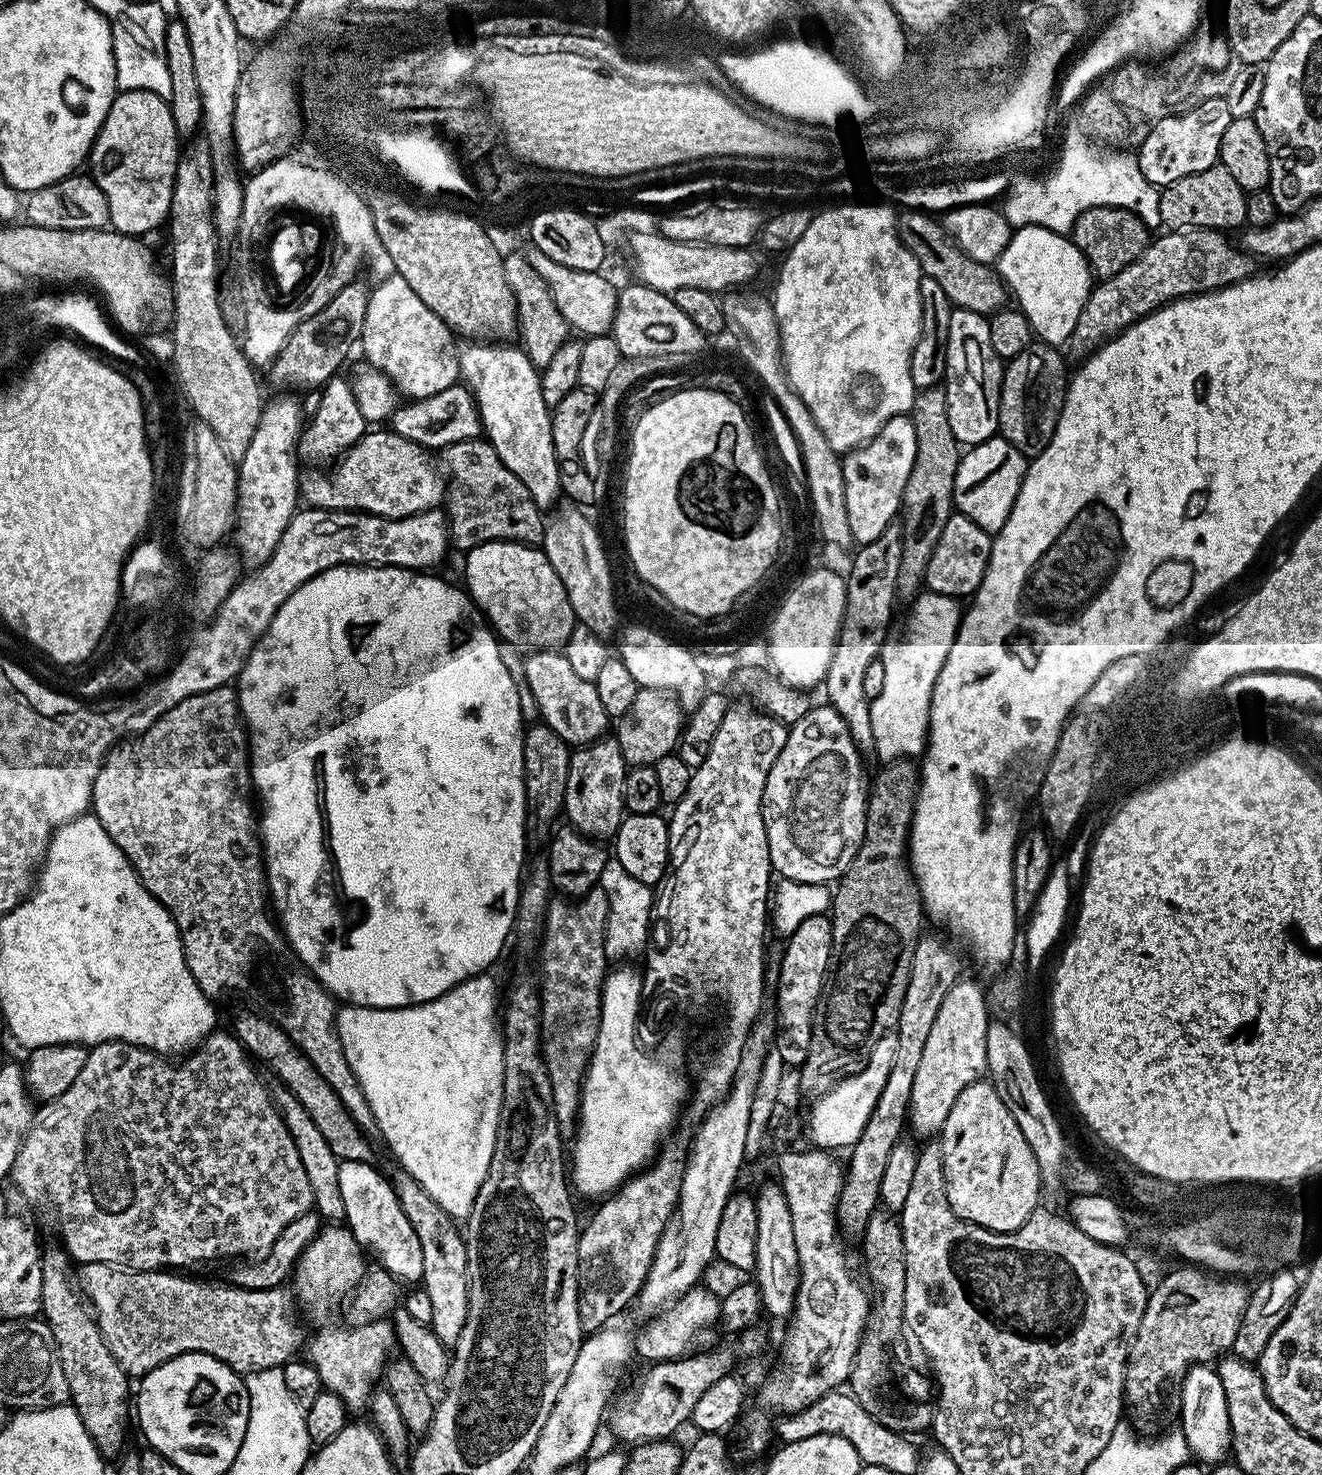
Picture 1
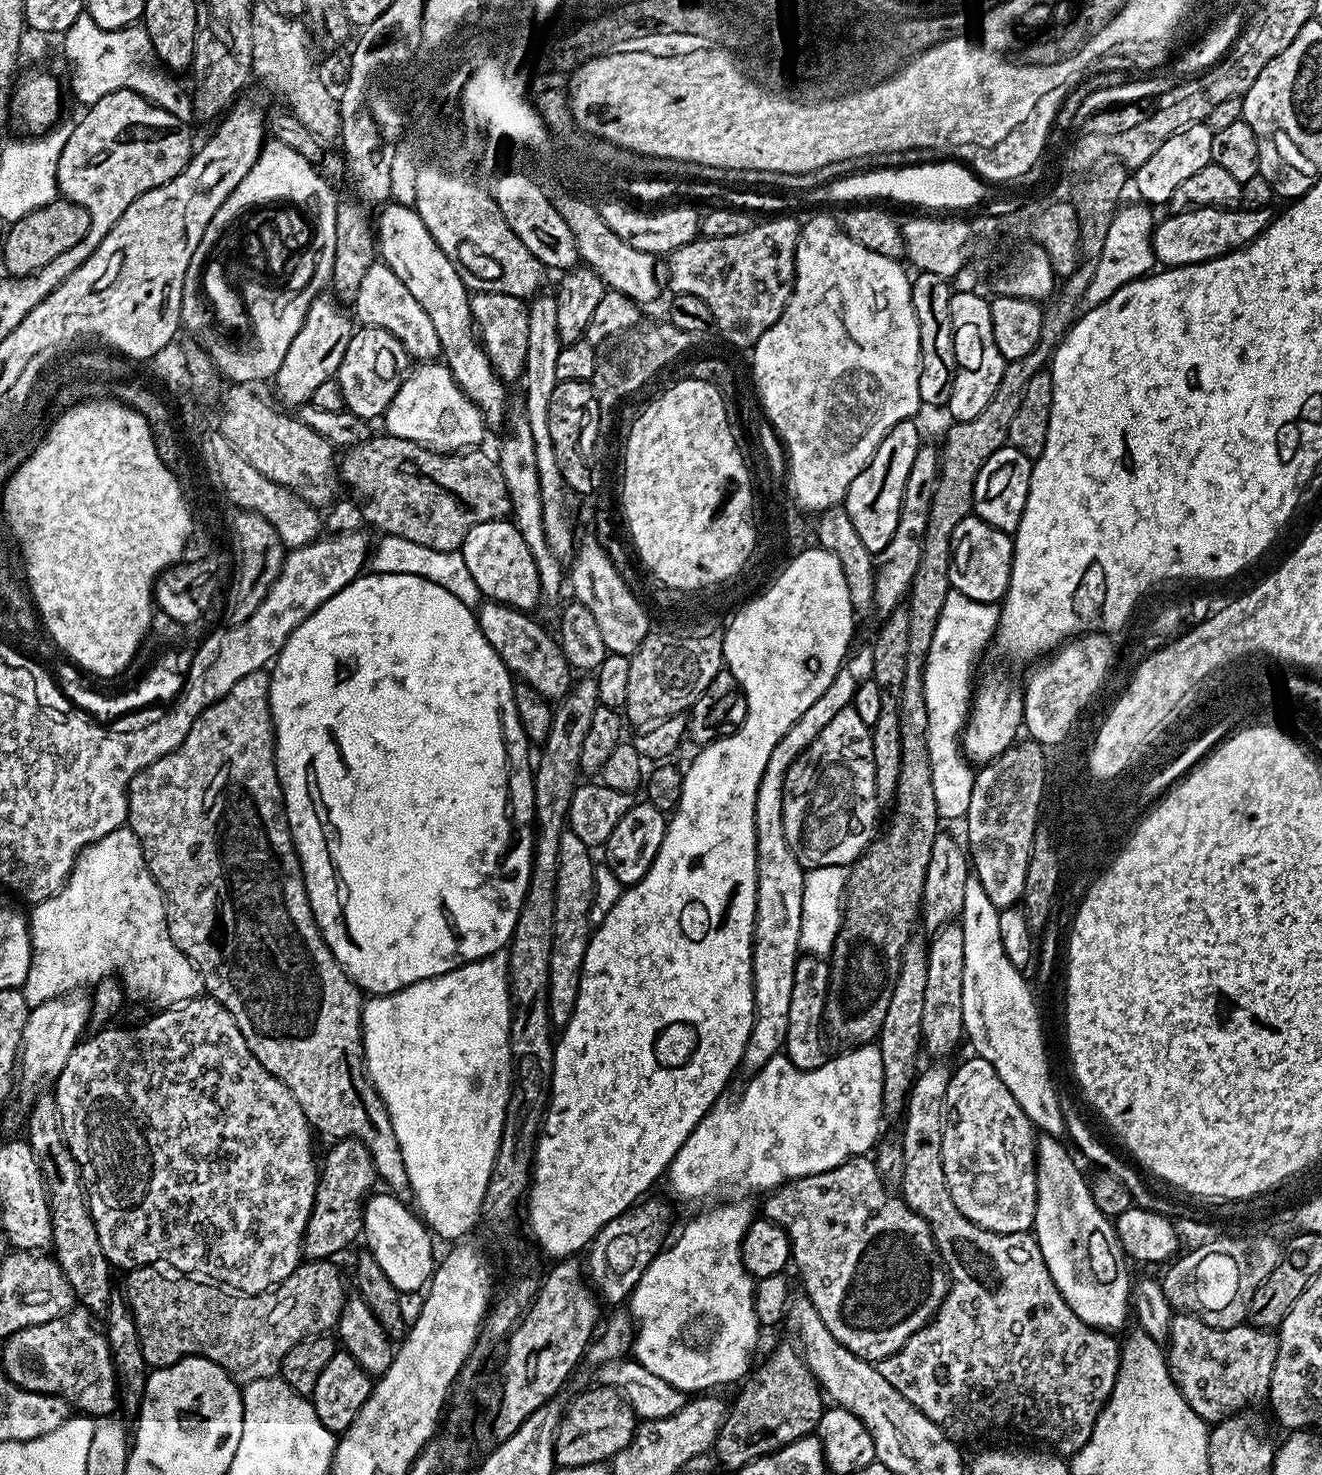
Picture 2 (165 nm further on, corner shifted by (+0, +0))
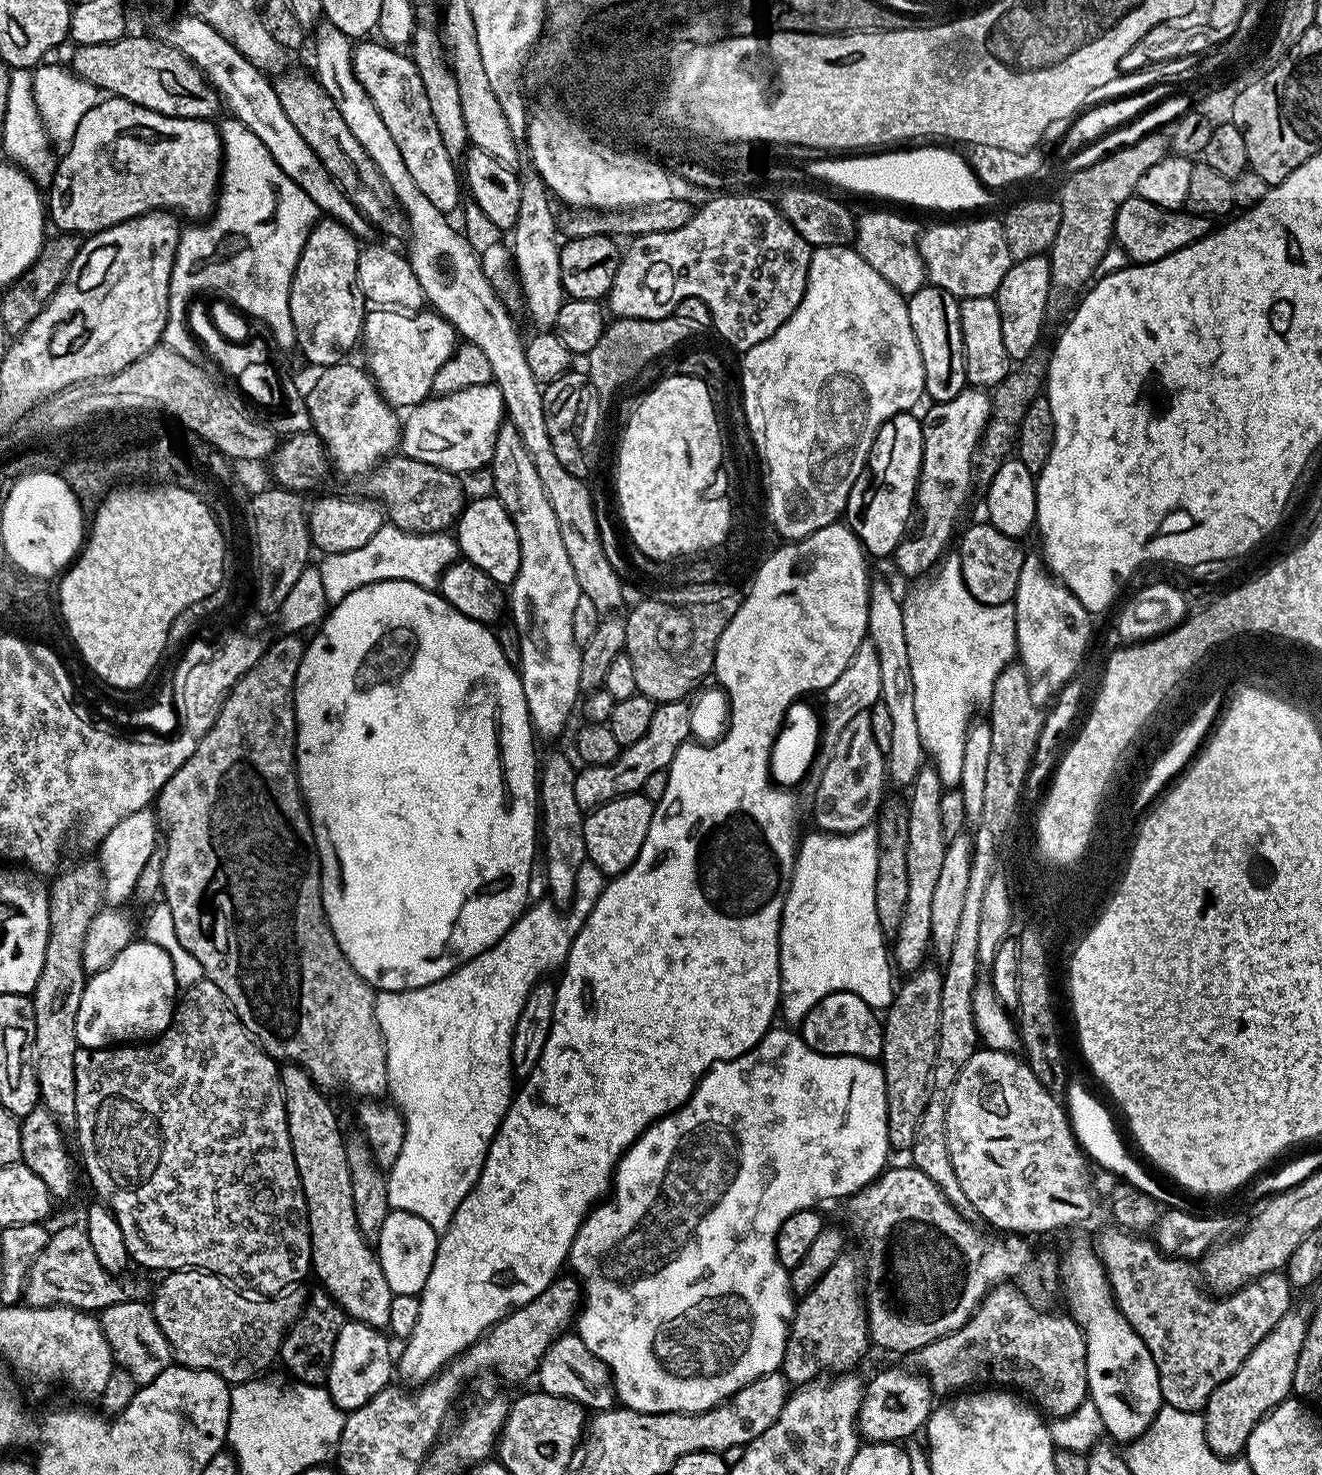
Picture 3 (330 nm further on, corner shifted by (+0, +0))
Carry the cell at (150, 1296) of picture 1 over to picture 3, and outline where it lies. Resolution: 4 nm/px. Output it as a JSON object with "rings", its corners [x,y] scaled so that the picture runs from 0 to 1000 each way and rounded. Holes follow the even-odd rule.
{"rings":[[[134,860],[128,862],[126,865],[120,872],[118,877],[116,879],[116,883],[114,882],[113,886],[115,891],[118,895],[118,898],[120,900],[122,906],[128,911],[130,915],[134,917],[134,919],[139,919],[140,922],[138,925],[141,927],[147,927],[149,929],[161,929],[167,936],[172,937],[173,939],[178,940],[180,938],[185,938],[186,936],[191,935],[194,932],[199,929],[202,925],[206,925],[209,922],[209,916],[213,916],[213,912],[216,911],[216,905],[215,906],[215,900],[217,898],[221,898],[224,895],[224,892],[227,889],[227,886],[230,884],[230,877],[228,874],[225,871],[219,871],[212,877],[208,877],[205,879],[198,879],[192,881],[182,876],[178,876],[176,871],[174,871],[172,868],[169,868],[167,866],[162,864],[160,862],[154,862],[151,860]]]}

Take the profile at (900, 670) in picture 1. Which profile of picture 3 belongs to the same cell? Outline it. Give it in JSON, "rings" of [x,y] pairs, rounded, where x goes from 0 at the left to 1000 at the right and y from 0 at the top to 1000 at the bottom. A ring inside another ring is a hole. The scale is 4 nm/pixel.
{"rings":[[[717,376],[704,389],[694,393],[683,405],[682,422],[685,427],[685,441],[691,462],[691,485],[694,486],[694,498],[697,500],[701,515],[710,522],[715,535],[724,534],[728,527],[728,514],[731,512],[731,498],[736,490],[738,479],[750,474],[752,464],[762,450],[769,447],[768,409],[744,409],[734,403],[728,392],[726,378]]]}

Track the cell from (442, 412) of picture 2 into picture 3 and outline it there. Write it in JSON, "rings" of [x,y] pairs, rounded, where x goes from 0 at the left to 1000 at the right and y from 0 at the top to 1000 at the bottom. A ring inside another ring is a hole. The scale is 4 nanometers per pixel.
{"rings":[[[374,259],[337,268],[328,268],[305,283],[303,304],[311,312],[337,317],[338,320],[360,320],[365,315],[371,315],[374,298],[382,285],[380,264]]]}

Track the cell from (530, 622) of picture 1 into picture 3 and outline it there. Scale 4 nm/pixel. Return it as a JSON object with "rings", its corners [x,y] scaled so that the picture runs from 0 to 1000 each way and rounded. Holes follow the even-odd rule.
{"rings":[[[369,335],[364,339],[355,338],[352,341],[348,352],[343,356],[343,364],[347,369],[347,376],[362,384],[362,386],[368,386],[375,396],[386,397],[390,395],[393,386],[392,359],[389,359],[389,354],[386,354],[383,343],[380,343],[374,336]]]}

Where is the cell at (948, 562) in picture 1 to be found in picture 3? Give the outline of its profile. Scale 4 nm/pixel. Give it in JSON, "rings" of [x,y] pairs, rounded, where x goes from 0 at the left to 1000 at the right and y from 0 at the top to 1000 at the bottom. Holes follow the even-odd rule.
{"rings":[[[747,354],[730,359],[725,372],[728,392],[734,403],[737,403],[740,408],[761,409],[768,405],[770,400],[770,389],[773,387],[773,381],[776,376],[775,372],[772,372],[769,369],[771,368],[766,364],[758,362],[758,359]]]}

